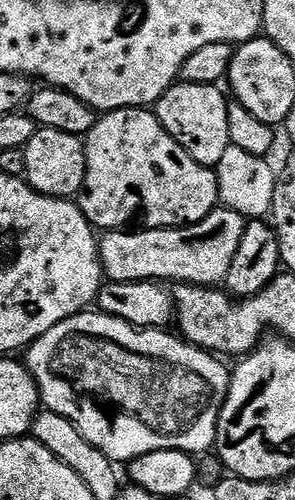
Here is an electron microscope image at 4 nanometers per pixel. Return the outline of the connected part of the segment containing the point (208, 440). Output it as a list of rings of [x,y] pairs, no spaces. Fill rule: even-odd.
[[[84,310],[53,326],[53,330],[34,340],[25,352],[25,365],[37,383],[46,411],[71,421],[88,443],[115,464],[129,464],[157,450],[200,454],[210,453],[215,446],[219,409],[227,401],[231,385],[229,368],[219,361],[222,359],[204,349],[175,341],[171,336],[150,335],[155,336],[115,316]],[[107,440],[115,449],[106,444]]]

